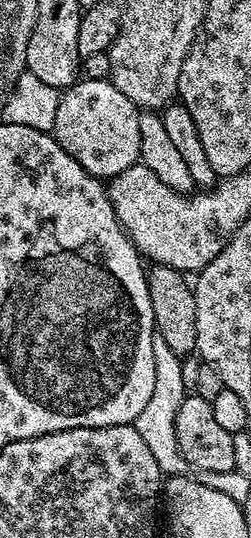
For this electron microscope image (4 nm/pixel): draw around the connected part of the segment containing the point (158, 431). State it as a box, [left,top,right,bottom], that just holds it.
[132,335,188,475]

